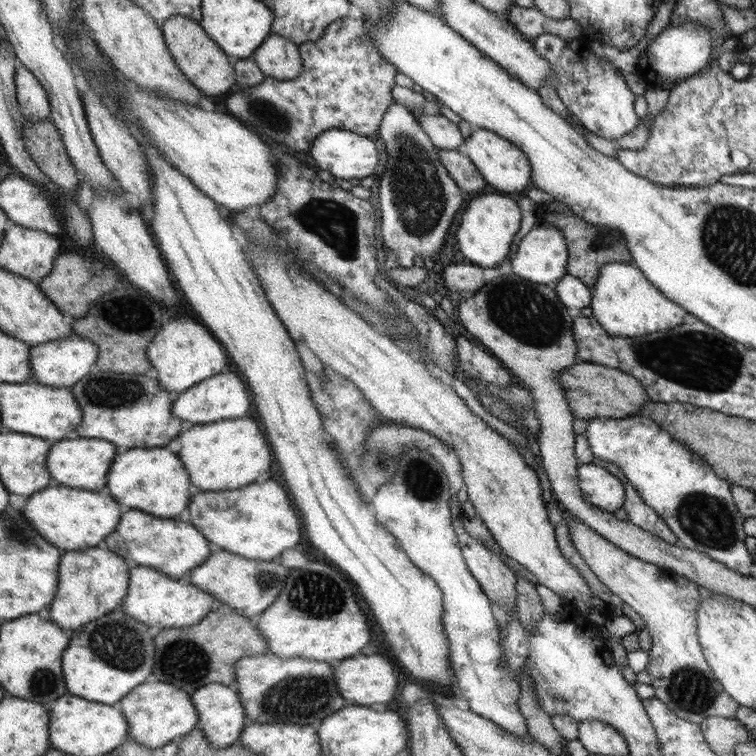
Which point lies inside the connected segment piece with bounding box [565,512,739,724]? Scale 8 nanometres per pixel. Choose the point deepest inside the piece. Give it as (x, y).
(681, 676)

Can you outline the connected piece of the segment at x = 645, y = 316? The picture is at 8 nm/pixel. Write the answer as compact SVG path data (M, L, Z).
M606 264L604 272L600 272L591 287L593 315L612 336L633 337L671 330L682 324L684 316L688 314L685 308L668 300L633 264Z

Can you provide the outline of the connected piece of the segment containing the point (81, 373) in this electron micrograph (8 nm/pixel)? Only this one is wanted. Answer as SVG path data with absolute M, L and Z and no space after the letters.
M73 331L66 339L56 342L39 344L30 348L30 364L32 365L33 382L51 386L52 388L71 388L79 380L90 374L96 366L99 348L86 336L80 336Z

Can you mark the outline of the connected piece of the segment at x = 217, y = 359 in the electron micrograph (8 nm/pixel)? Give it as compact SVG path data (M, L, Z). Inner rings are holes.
M178 316L176 320L160 328L146 351L153 368L156 369L159 384L174 395L222 373L228 366L229 353L223 343L210 329L206 330L202 324L188 316Z

